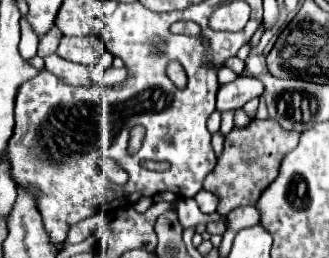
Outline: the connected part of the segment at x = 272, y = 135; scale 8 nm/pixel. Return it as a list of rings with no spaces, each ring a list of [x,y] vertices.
[[[252,120],[246,128],[232,128],[224,140],[224,152],[218,158],[216,168],[206,176],[204,188],[220,196],[218,214],[226,216],[238,206],[254,206],[260,192],[272,184],[278,176],[282,158],[296,148],[300,134],[284,130],[276,120]]]

